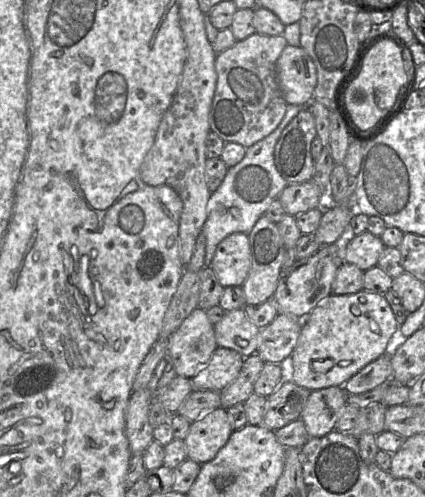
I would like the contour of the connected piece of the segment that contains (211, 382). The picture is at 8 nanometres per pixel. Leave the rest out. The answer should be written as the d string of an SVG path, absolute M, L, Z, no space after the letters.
M218 346L209 363L191 379L194 389L221 392L237 378L244 359L237 351Z

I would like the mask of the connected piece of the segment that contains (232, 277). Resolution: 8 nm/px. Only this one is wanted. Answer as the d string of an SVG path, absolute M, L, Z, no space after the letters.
M235 232L225 237L217 245L210 266L224 288L242 286L251 268L248 234Z

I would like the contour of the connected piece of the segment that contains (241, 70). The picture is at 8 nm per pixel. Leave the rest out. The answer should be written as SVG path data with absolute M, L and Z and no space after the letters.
M256 32L216 54L217 81L209 125L223 141L236 142L247 148L268 136L280 124L288 104L276 77L276 62L287 45L283 35Z

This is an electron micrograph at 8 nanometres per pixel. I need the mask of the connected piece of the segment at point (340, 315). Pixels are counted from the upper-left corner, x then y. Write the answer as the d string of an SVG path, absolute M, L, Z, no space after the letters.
M362 289L354 294L330 294L320 300L302 320L301 333L288 362L288 377L309 391L343 385L358 371L389 352L392 335L397 329L394 313L383 294Z

